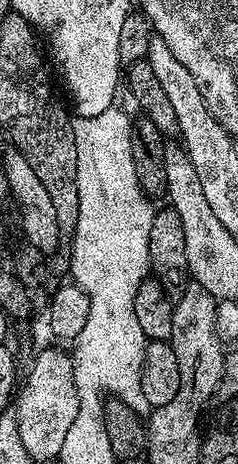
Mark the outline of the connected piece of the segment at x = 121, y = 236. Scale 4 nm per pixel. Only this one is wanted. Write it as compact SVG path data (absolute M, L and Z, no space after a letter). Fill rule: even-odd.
M112 108L101 112L101 116L93 116L92 118L84 118L78 123L75 130L75 155L77 156L77 188L79 189L79 223L73 235L75 241L75 255L71 258L71 266L75 269L75 274L81 280L81 285L87 291L87 297L90 300L89 316L86 317L85 324L81 328L81 332L72 341L70 351L71 363L73 364L73 380L77 387L78 412L77 417L73 420L73 425L66 434L71 434L71 446L112 446L109 443L109 436L105 431L104 408L105 408L105 392L111 394L109 396L122 398L127 400L132 407L141 410L146 407L143 394L143 364L146 354L147 339L138 323L136 312L136 296L137 288L142 284L144 278L148 277L151 257L149 256L149 228L153 224L153 216L156 207L151 206L152 199L143 193L141 184L137 180L137 168L133 164L133 152L131 151L131 123L132 115L127 115L120 108ZM99 302L123 302L123 318L119 314L99 314Z

